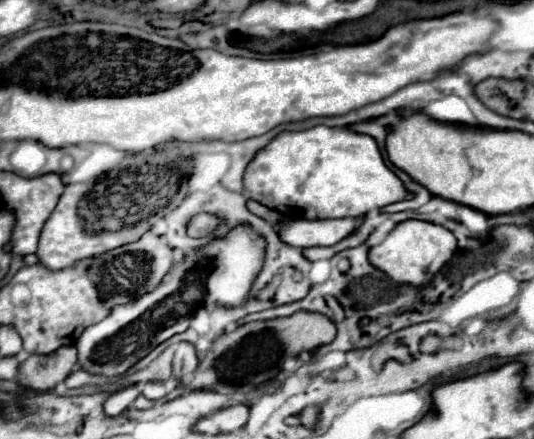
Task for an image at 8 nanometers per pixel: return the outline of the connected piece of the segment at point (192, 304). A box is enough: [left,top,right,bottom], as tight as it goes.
[75,224,267,376]

